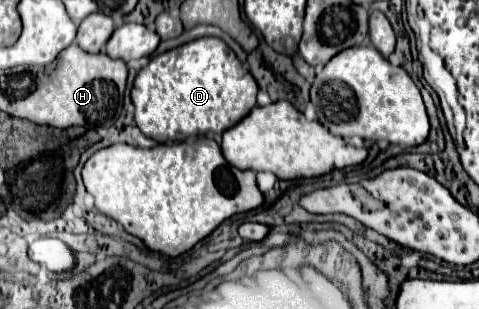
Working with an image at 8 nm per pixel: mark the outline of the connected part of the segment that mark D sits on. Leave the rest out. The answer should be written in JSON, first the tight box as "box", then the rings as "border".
{"box":[132,36,258,142],"border":[[[206,36],[154,56],[138,72],[132,88],[132,102],[136,108],[134,118],[142,134],[158,142],[166,142],[166,140],[176,142],[192,134],[204,134],[208,130],[224,132],[230,126],[238,124],[256,106],[256,92],[258,92],[256,80],[248,70],[242,68],[242,62],[226,46],[226,42],[214,36]]]}

